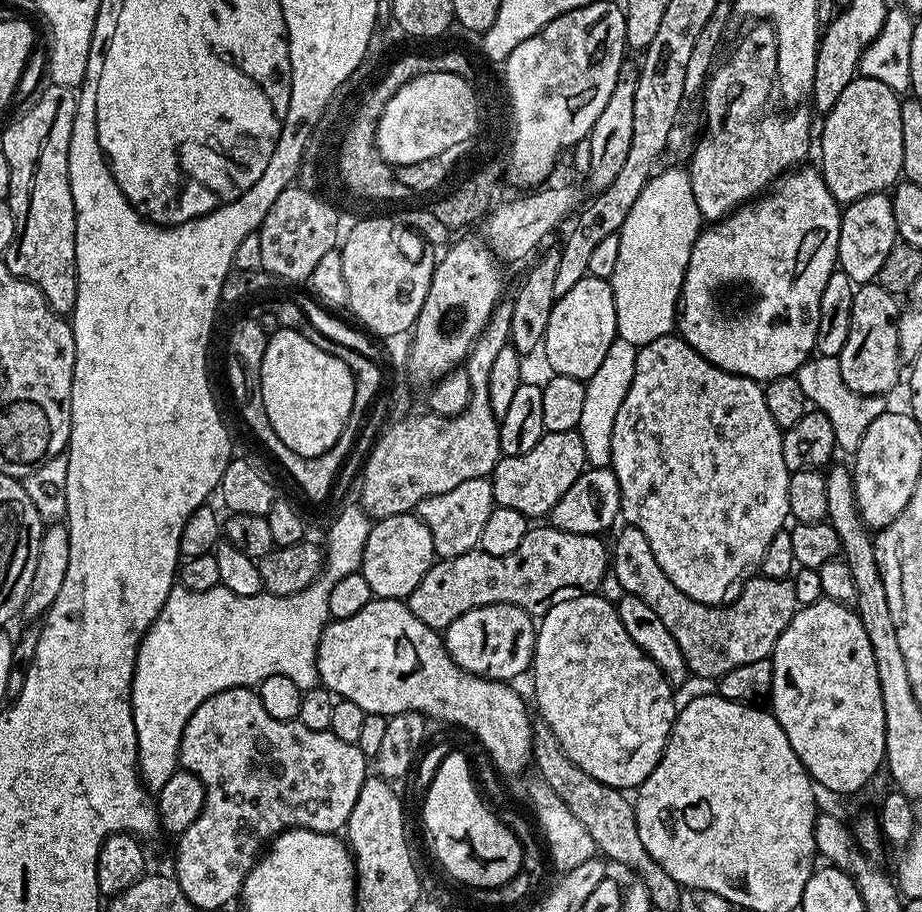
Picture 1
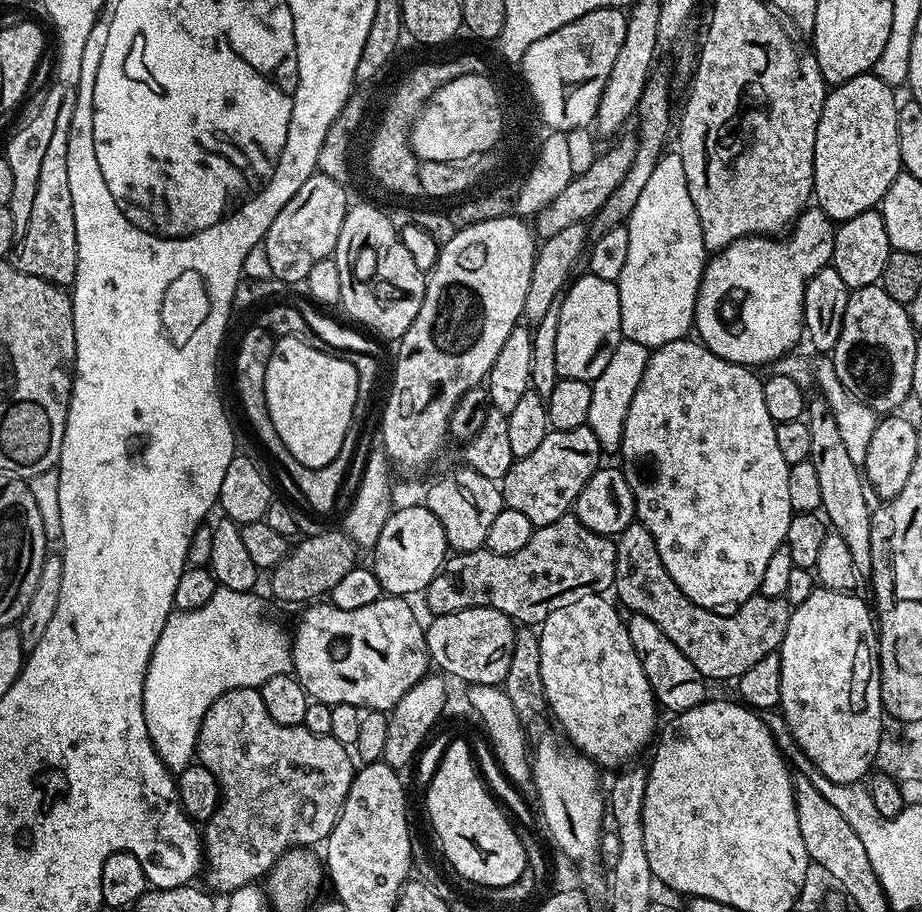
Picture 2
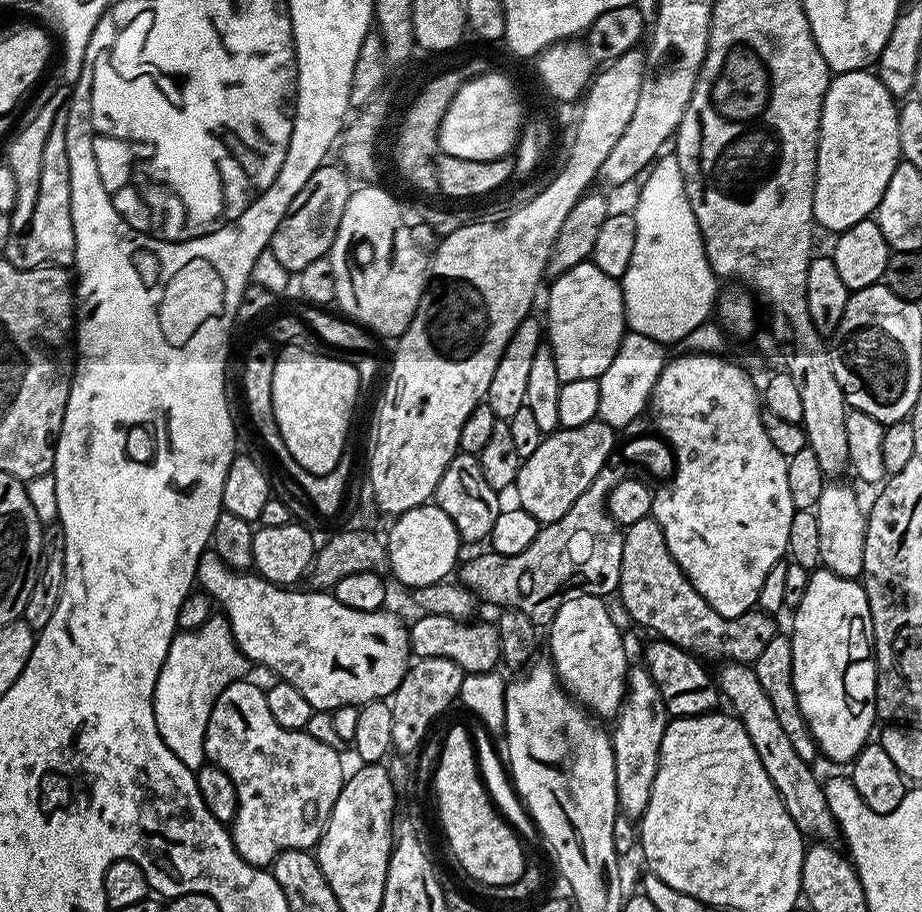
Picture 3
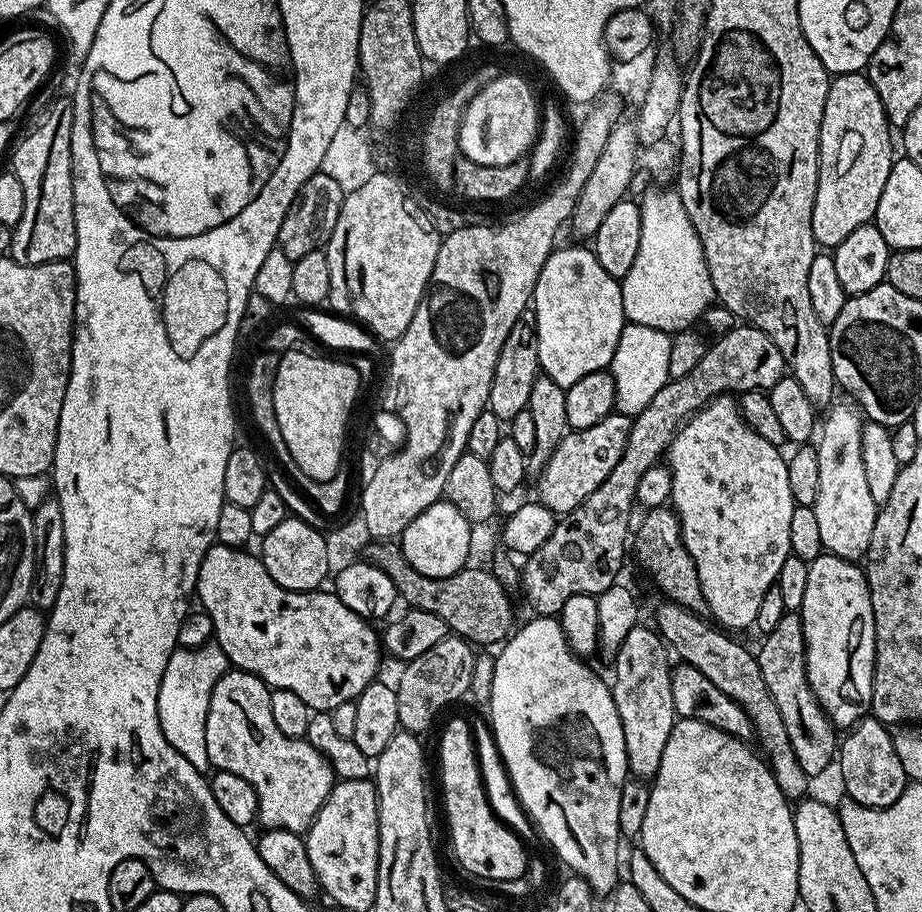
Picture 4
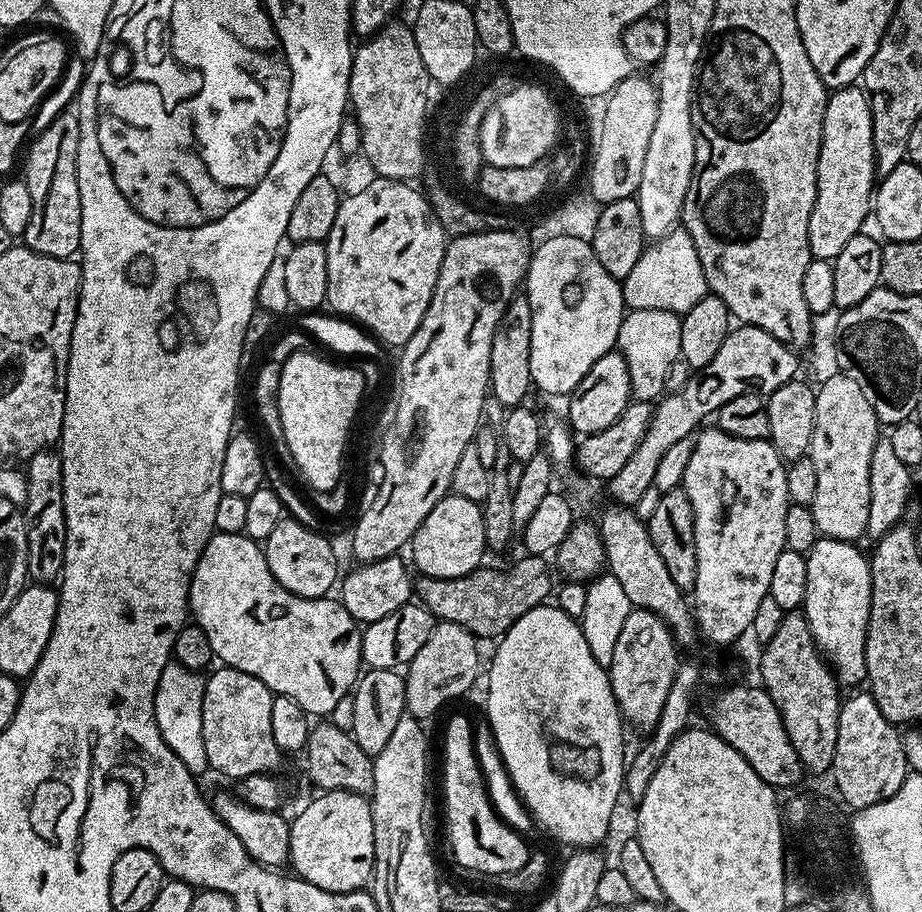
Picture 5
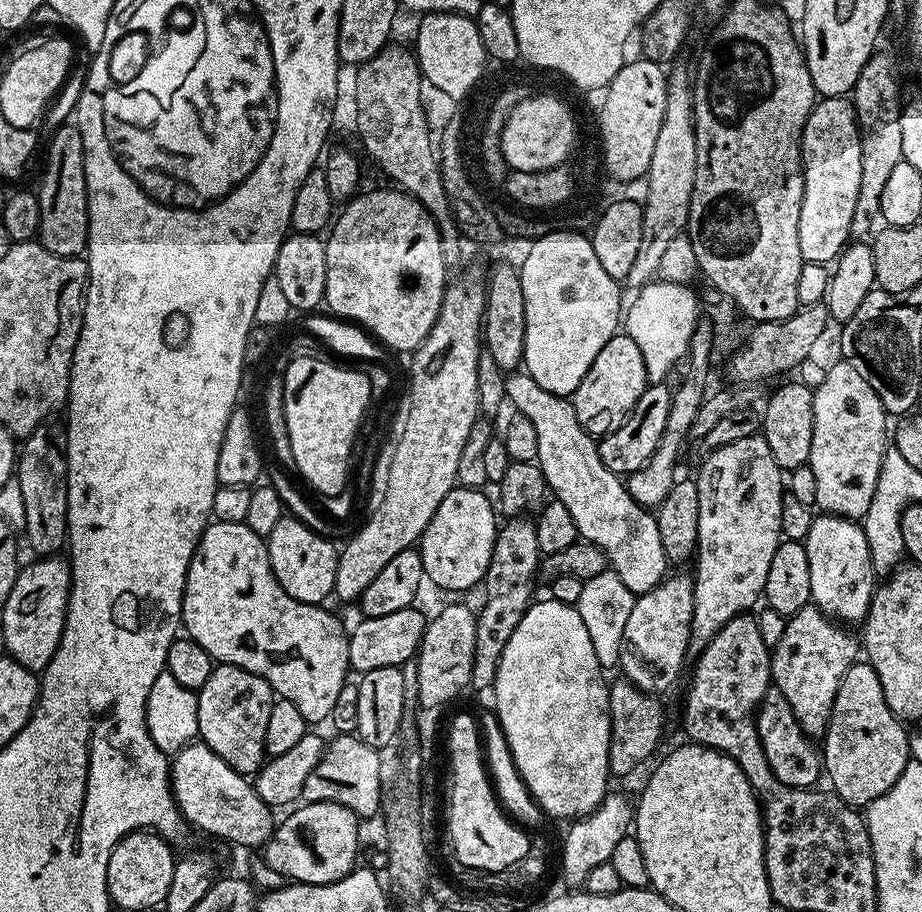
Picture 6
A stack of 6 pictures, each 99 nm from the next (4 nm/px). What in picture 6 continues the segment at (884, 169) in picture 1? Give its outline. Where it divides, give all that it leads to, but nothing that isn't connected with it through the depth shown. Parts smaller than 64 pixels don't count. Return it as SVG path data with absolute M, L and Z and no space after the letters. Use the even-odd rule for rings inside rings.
M826 96L817 99L812 107L810 118L806 118L804 133L800 139L800 156L804 159L804 193L802 194L802 210L798 218L798 250L802 250L802 258L805 264L816 263L825 266L831 265L839 257L849 243L852 231L850 222L854 222L854 206L858 202L858 185L862 183L862 146L860 145L860 131L856 125L856 111L848 96Z

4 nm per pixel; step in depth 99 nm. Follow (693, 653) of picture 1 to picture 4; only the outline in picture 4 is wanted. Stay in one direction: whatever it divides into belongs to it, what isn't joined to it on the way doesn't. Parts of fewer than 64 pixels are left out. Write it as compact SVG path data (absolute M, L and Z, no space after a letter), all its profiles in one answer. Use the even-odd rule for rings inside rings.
M671 506L663 508L650 508L643 513L644 517L639 517L634 528L634 548L636 544L636 560L644 567L644 572L656 583L656 588L661 592L664 600L673 600L678 606L697 614L708 612L708 603L700 589L698 582L698 570L694 566L694 558L690 558L690 550L682 542L680 533L680 519L676 517L676 510Z

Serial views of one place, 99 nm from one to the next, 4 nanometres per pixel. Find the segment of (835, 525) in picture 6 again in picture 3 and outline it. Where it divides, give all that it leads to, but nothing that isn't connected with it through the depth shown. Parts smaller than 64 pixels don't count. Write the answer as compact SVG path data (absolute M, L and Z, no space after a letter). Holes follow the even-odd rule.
M821 566L809 575L806 594L791 616L792 677L798 708L819 755L847 765L870 743L868 735L878 724L876 658L866 590L859 579L839 576Z

